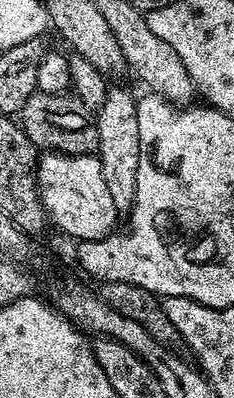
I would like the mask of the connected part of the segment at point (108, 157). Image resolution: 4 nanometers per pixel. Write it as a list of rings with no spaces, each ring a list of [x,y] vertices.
[[[112,86],[109,87],[105,101],[94,116],[94,123],[98,130],[98,155],[102,162],[102,178],[106,178],[110,198],[114,198],[114,206],[120,214],[131,209],[138,186],[140,143],[138,142],[136,102],[137,97],[131,96],[126,89]]]

